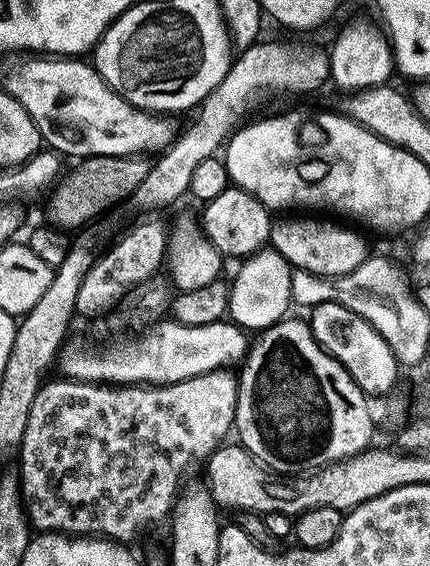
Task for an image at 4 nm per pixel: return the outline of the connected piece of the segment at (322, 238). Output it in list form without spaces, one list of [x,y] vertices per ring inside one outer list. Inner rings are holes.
[[[294,215],[291,221],[273,222],[270,245],[295,270],[311,273],[318,278],[337,279],[356,272],[372,256],[370,245],[357,233],[330,221],[313,221],[310,215]]]

